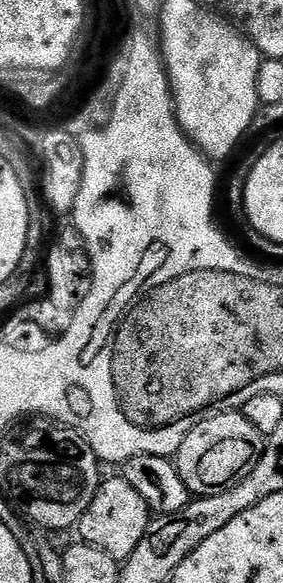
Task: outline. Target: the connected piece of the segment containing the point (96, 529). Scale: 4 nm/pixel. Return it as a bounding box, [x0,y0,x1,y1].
[77,477,153,560]

